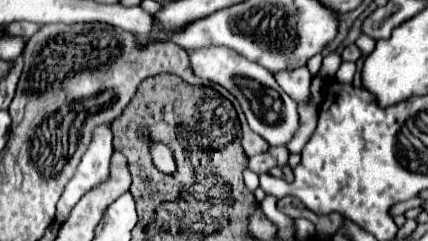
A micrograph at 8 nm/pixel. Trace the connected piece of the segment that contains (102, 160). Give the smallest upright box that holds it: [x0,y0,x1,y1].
[55,125,113,223]

